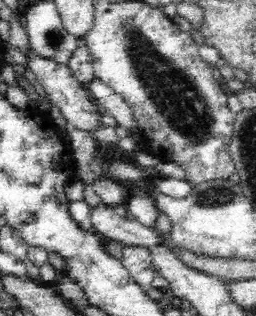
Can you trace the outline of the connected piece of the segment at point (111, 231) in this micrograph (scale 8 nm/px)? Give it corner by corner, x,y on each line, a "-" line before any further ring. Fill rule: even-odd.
96,206
90,210
94,231
104,240
115,240
123,246
154,248
162,244
162,237
153,228
143,226
138,220
127,220
114,213
114,207

